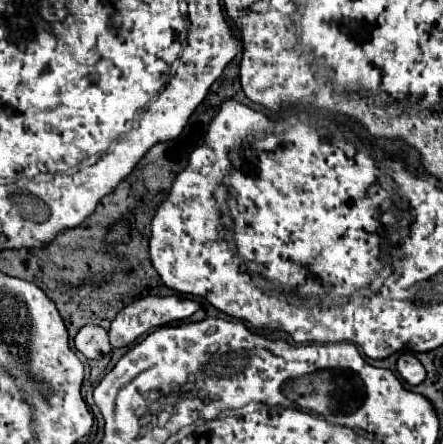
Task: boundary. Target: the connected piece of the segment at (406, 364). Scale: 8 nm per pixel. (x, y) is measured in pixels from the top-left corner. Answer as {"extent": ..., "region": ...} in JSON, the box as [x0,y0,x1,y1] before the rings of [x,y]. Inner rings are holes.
{"extent":[396,353,426,385],"region":[[[402,353],[398,357],[398,365],[396,365],[400,377],[408,383],[408,385],[420,385],[426,377],[426,371],[422,367],[422,363],[412,355],[412,353]]]}

